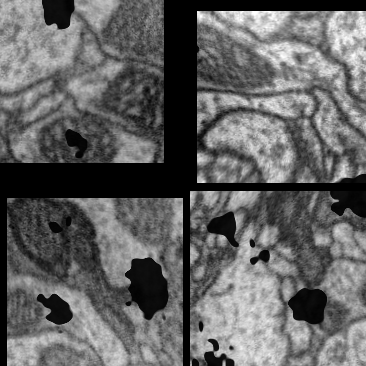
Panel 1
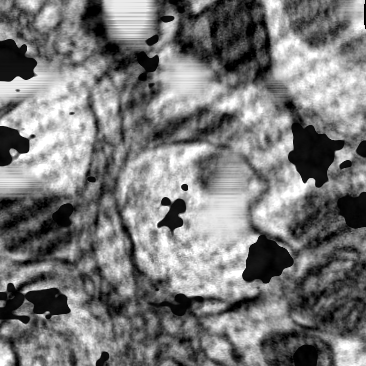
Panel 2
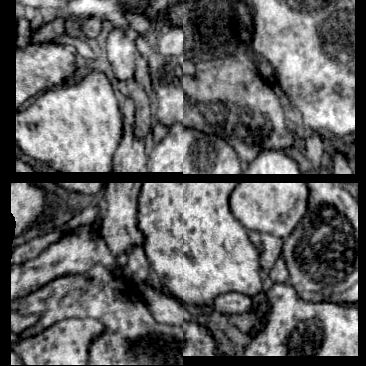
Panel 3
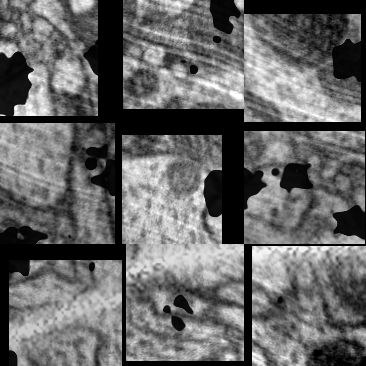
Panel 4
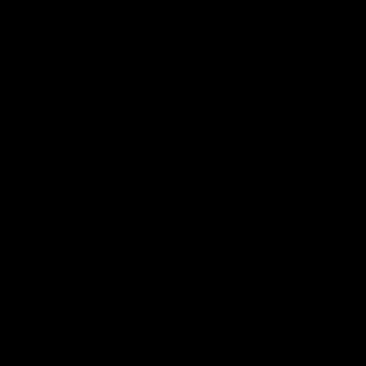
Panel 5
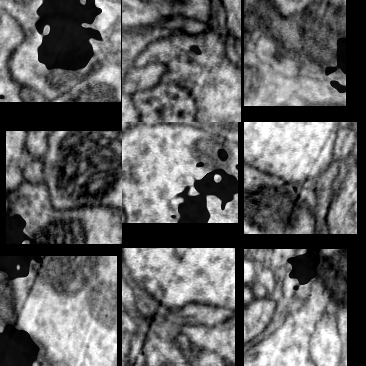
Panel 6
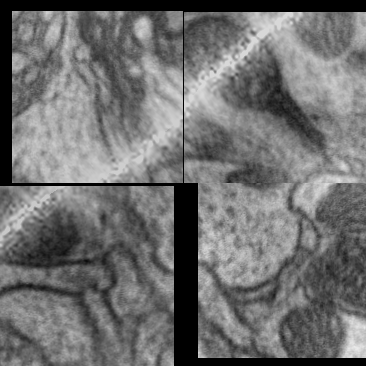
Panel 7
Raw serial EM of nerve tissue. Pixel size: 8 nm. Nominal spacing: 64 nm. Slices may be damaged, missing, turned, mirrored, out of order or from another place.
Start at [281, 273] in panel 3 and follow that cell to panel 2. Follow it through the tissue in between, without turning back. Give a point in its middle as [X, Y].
[271, 289]

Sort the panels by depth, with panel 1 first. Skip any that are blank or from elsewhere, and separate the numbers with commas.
1, 7, 2, 6, 4, 3

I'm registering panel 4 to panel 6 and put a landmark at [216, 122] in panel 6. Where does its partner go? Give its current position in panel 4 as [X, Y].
[193, 146]

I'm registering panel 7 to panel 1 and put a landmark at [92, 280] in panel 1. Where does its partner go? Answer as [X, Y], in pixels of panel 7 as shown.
[278, 100]

